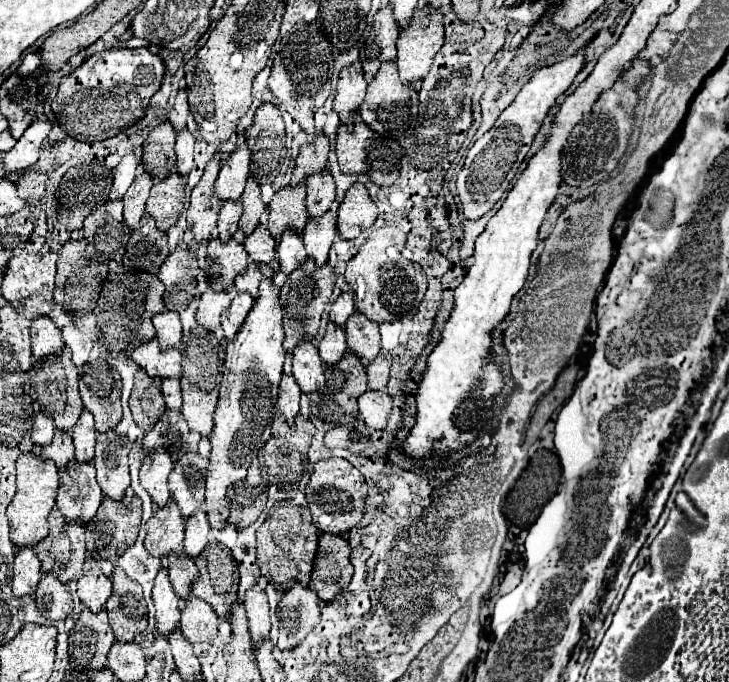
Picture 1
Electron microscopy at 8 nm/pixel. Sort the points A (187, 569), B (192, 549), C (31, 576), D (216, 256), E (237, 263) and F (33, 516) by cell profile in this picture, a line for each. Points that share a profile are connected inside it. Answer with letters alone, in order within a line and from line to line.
A
B
C
D E
F

